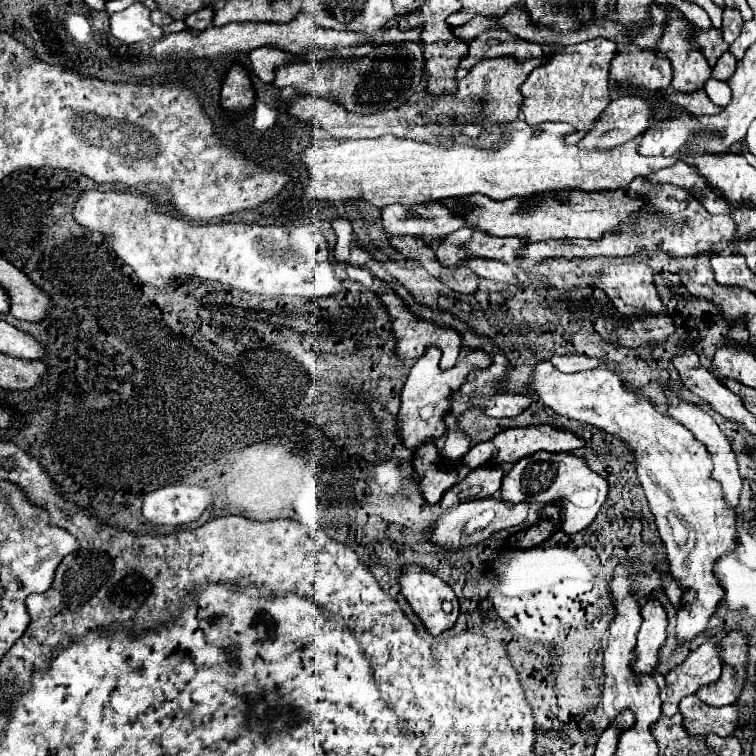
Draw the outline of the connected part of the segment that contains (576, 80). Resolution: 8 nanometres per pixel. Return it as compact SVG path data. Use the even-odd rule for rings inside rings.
M594 38L588 42L580 42L574 46L562 46L550 58L550 62L534 68L528 80L522 84L520 92L524 96L522 112L528 124L540 124L548 120L570 122L578 128L578 134L568 136L568 144L576 144L584 138L596 118L610 104L610 88L608 88L608 70L610 62L616 56L618 44L608 38Z

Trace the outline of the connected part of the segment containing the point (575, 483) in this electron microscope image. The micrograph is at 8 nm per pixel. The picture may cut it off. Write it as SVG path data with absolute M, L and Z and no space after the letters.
M536 452L514 464L514 468L504 476L500 492L502 500L510 504L530 502L538 508L552 502L560 504L560 526L566 534L578 534L596 518L600 506L608 496L608 482L600 474L592 472L582 456L576 456L572 452Z

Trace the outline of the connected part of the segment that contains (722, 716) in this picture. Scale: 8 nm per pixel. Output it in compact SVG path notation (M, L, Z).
M688 696L680 702L680 714L684 716L684 728L692 736L706 736L710 732L718 736L730 736L738 724L736 704L712 708L700 702L696 696Z

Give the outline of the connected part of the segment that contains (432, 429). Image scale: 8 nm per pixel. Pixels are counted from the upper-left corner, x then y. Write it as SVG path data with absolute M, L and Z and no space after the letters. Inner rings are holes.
M430 346L420 360L410 368L408 380L404 384L402 390L402 406L400 406L400 438L404 442L406 448L418 448L422 444L426 444L428 440L434 440L440 448L444 446L444 438L446 438L446 422L444 416L450 412L450 398L452 394L458 390L458 372L442 372L438 362L440 362L442 350L436 346ZM422 410L426 410L426 418L422 414Z

